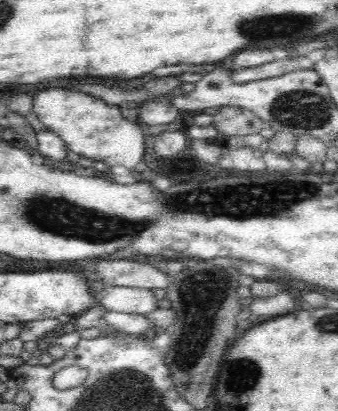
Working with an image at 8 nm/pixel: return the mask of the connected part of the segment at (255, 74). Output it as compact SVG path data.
M305 56L285 58L284 60L273 60L257 67L245 68L239 72L231 72L230 78L235 84L243 84L277 77L295 70L312 69L313 66L314 64Z

